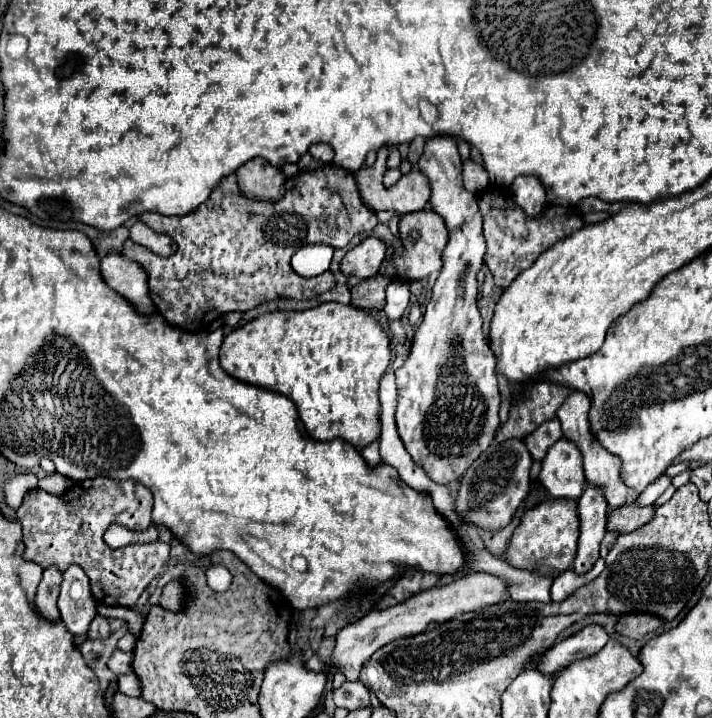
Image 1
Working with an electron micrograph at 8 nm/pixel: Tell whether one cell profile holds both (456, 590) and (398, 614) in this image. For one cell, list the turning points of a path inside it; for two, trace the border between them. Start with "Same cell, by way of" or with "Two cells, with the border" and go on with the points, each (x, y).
Same cell, by way of (415, 619)

